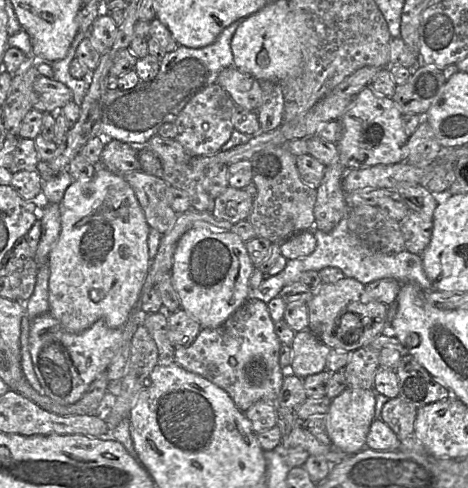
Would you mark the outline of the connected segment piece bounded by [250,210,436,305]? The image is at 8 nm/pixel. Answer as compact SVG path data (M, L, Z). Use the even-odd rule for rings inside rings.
M350 210L329 233L313 229L317 242L315 250L307 257L288 260L284 270L277 275L267 275L261 285L252 291L250 297L258 299L267 305L273 298L279 296L283 287L299 281L304 272L319 272L326 267L339 268L347 278L356 279L363 285L379 279L393 278L400 283L413 283L423 291L436 290L424 272L422 256L420 254L414 254L405 250L395 255L389 255L370 250L349 230L349 214Z

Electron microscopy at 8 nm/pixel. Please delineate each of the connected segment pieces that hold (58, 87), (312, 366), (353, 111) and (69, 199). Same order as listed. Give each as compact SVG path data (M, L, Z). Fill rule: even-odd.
M38 75L33 84L33 109L42 113L55 113L72 100L72 91L55 79Z
M309 329L295 334L291 348L293 362L287 372L304 379L326 370L327 358L332 349Z
M368 85L356 94L351 106L339 120L343 126L342 137L337 143L339 161L347 170L406 161L409 136L403 126L403 113L392 97L377 94Z
M97 167L88 181L73 181L60 202L61 230L48 257L49 313L68 332L80 333L97 320L121 328L136 304L150 267L147 224L134 190L120 174Z

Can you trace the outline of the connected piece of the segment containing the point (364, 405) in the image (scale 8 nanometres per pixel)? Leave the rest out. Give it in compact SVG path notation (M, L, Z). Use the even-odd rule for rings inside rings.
M347 387L334 398L325 417L326 431L332 443L346 455L366 447L366 439L375 417L374 389Z

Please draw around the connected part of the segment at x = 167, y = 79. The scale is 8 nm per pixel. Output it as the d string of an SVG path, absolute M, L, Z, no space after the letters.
M243 20L226 27L214 43L203 48L178 45L159 62L159 72L151 81L139 81L129 90L106 91L101 99L99 135L104 140L115 139L131 146L145 146L165 123L173 123L185 105L198 92L217 83L219 73L233 65L231 41Z

